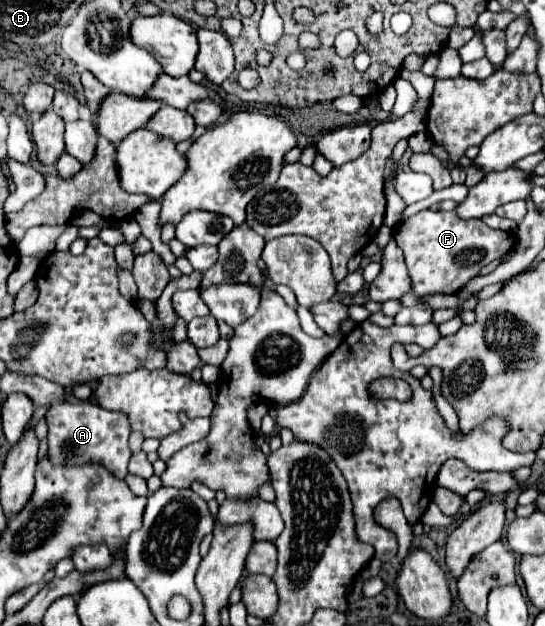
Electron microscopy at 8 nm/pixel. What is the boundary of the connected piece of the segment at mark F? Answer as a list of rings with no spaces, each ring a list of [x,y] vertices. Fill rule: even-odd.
[[[421,210],[403,220],[401,228],[395,230],[395,242],[405,254],[411,278],[411,292],[401,298],[401,306],[421,304],[421,298],[429,294],[459,292],[485,264],[505,256],[515,246],[515,238],[509,232],[493,230],[481,220],[461,220],[455,212],[441,210]]]

